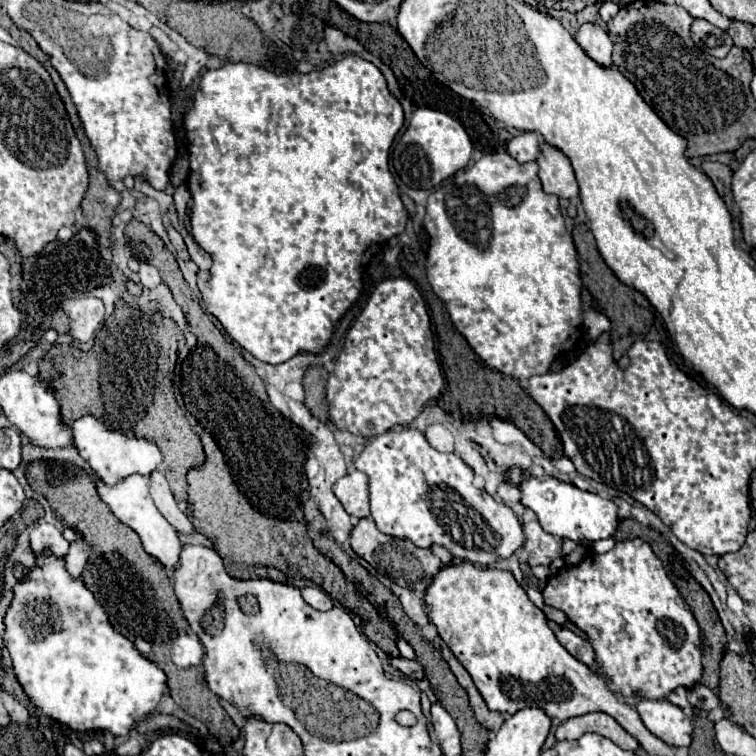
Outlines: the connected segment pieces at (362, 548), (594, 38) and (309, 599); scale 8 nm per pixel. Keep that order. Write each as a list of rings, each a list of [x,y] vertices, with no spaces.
[[[366,517],[366,519],[360,519],[358,525],[354,527],[352,531],[352,549],[364,559],[368,561],[380,575],[392,579],[396,585],[400,587],[406,587],[406,589],[412,589],[414,593],[424,593],[428,589],[428,585],[432,583],[434,575],[450,565],[454,561],[454,557],[444,549],[444,547],[430,547],[430,549],[420,549],[416,547],[414,543],[410,541],[402,541],[402,539],[396,539],[396,537],[390,537],[390,535],[384,535],[376,529],[374,525],[374,519],[372,517]]]
[[[584,23],[578,29],[576,43],[584,49],[584,53],[594,59],[602,67],[612,67],[612,41],[604,29],[594,23]]]
[[[304,587],[302,597],[306,603],[310,603],[318,611],[330,611],[332,609],[332,599],[318,587]]]

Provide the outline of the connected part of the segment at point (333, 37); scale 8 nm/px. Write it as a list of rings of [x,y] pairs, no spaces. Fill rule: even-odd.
[[[326,27],[324,41],[326,41],[330,53],[340,53],[340,55],[344,55],[344,53],[362,53],[362,51],[364,51],[364,47],[362,47],[356,39],[344,35],[344,33],[338,31],[336,27]]]

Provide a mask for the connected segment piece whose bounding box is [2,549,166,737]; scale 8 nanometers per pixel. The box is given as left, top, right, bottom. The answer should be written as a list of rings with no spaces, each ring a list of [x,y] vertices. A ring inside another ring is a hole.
[[[44,549],[40,555],[36,555],[36,563],[28,569],[24,579],[18,579],[12,593],[12,603],[4,615],[6,631],[2,633],[2,645],[12,657],[12,671],[26,697],[44,715],[60,721],[74,731],[110,731],[114,737],[118,737],[128,735],[136,721],[156,711],[166,689],[164,671],[154,661],[144,657],[134,647],[134,643],[108,621],[108,613],[104,611],[102,603],[96,601],[94,593],[86,587],[82,577],[74,579],[68,573],[64,557],[56,557],[50,549]],[[24,599],[32,599],[32,611],[36,613],[44,611],[50,617],[50,611],[58,613],[58,617],[54,619],[56,631],[52,631],[52,635],[44,635],[44,639],[32,639],[32,643],[28,643],[28,635],[20,631],[20,603],[24,603]],[[42,601],[46,601],[50,609],[44,609]]]

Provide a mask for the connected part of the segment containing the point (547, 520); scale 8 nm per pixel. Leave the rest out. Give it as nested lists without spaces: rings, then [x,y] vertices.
[[[510,467],[506,473],[506,481],[516,485],[522,491],[522,499],[520,503],[530,507],[542,529],[550,535],[558,535],[562,539],[574,539],[574,541],[582,541],[582,539],[606,539],[610,537],[616,527],[618,527],[618,517],[616,517],[616,505],[610,499],[602,499],[598,493],[590,493],[590,491],[582,491],[570,483],[564,483],[560,479],[548,477],[548,479],[538,479],[526,471],[522,471],[520,467]]]

